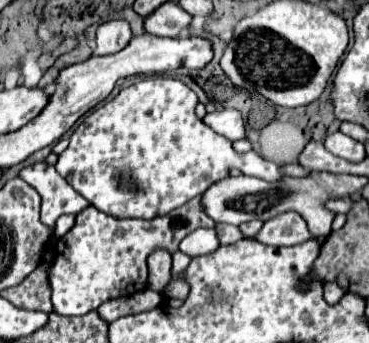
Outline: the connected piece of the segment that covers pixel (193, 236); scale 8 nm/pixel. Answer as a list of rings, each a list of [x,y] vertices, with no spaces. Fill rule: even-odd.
[[[195,229],[195,233],[189,233],[181,245],[179,251],[183,251],[189,257],[197,257],[197,255],[205,255],[209,251],[215,251],[219,247],[217,235],[211,229]]]

